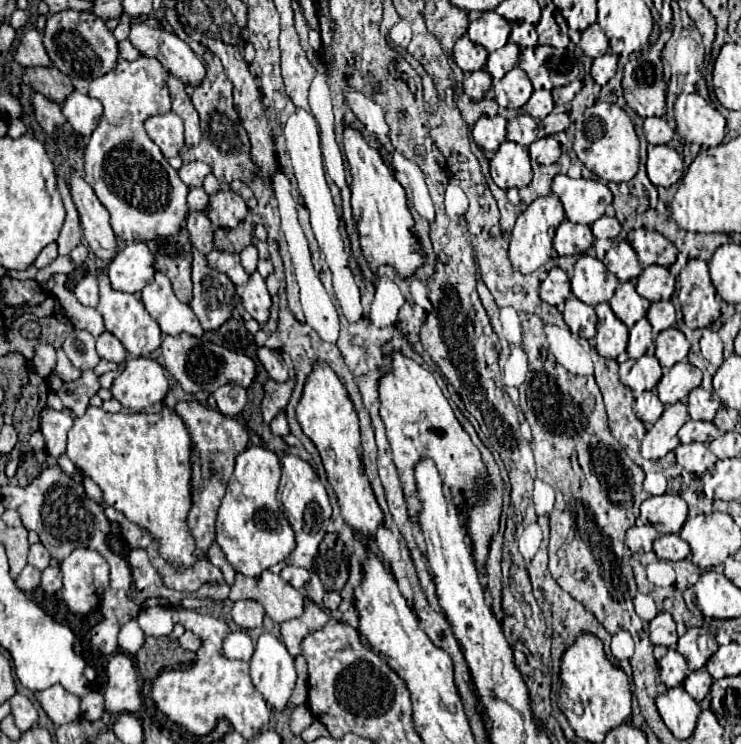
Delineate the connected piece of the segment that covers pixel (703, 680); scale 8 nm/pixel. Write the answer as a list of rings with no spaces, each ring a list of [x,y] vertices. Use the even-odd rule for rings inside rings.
[[[704,668],[702,670],[696,670],[696,672],[690,672],[686,680],[684,680],[686,692],[696,702],[700,702],[710,692],[710,686],[712,686],[712,678],[710,678],[710,674]]]

